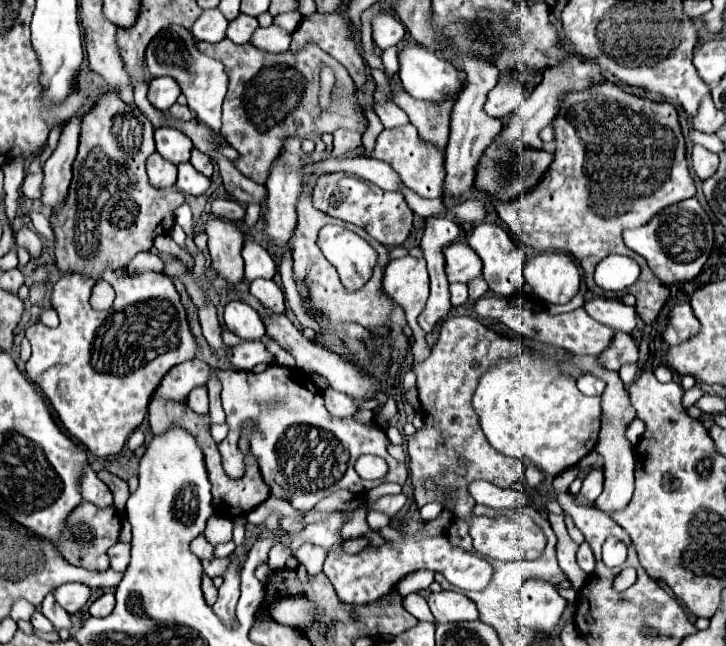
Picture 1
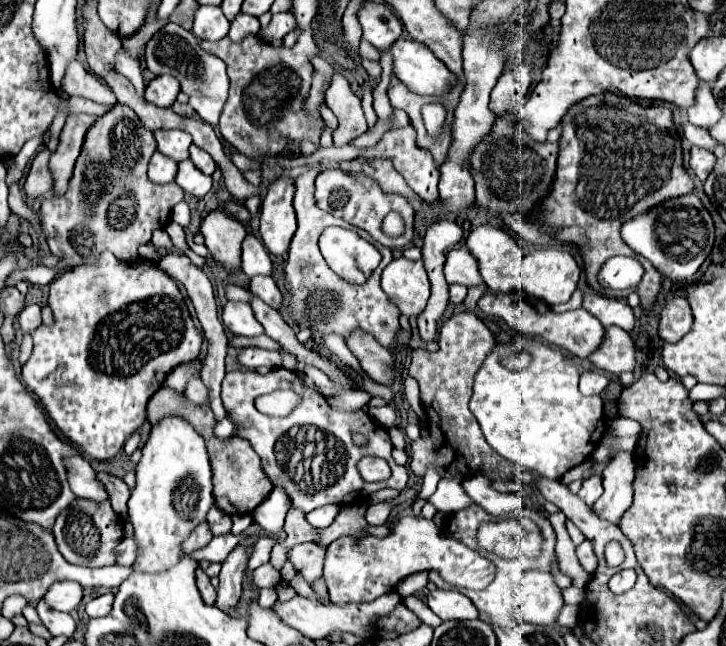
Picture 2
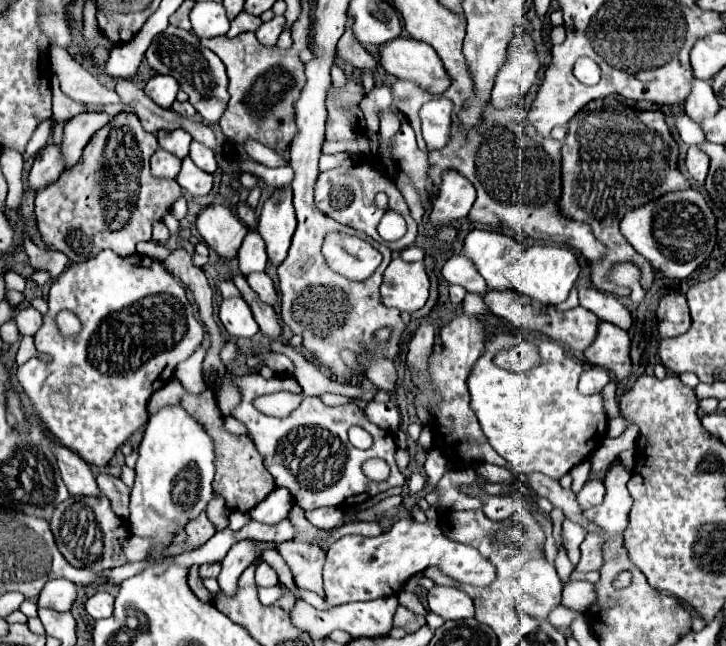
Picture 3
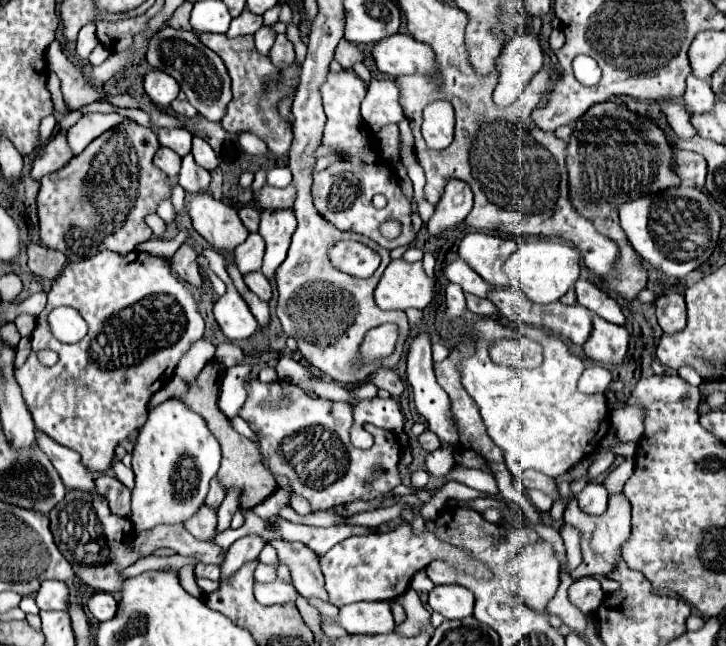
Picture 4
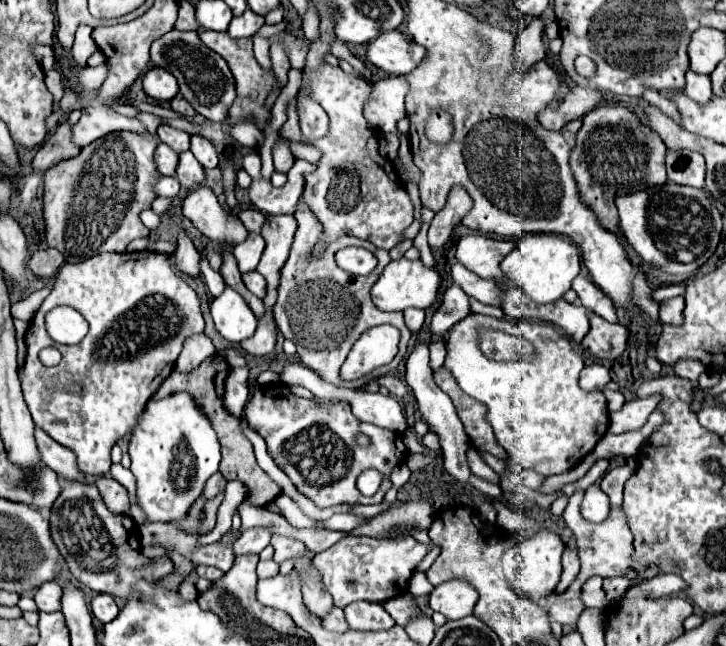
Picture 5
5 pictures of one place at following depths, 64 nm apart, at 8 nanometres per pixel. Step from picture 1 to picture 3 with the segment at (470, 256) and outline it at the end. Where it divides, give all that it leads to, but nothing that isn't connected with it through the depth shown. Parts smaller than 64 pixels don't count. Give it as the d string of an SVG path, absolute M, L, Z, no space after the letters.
M464 254L450 256L448 262L442 266L442 276L448 284L460 284L468 292L484 294L488 290L484 278L476 272L476 266L472 262L468 262L468 258Z

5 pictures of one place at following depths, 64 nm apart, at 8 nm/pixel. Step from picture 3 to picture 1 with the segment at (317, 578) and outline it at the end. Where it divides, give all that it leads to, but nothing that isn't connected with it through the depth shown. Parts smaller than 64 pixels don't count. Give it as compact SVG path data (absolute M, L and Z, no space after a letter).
M304 544L294 552L294 556L308 570L308 574L320 574L322 564L326 560L326 550L314 544Z

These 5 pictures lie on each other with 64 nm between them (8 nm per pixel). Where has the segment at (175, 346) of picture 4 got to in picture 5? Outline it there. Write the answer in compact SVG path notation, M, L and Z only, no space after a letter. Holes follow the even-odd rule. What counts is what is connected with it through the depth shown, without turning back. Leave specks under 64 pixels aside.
M148 250L126 252L126 254L104 252L76 264L66 262L54 280L52 292L48 294L42 308L36 312L36 316L30 322L30 328L26 332L28 356L24 368L18 372L24 400L34 418L34 424L42 428L58 444L70 448L78 456L78 468L86 476L104 476L112 466L110 462L112 446L136 426L140 414L144 412L146 402L170 376L176 358L182 352L184 340L190 338L192 334L200 334L202 330L204 330L204 318L200 312L200 300L196 292L184 282L184 278L180 278L172 270L172 264L166 254L156 254ZM60 304L78 310L80 314L84 314L86 322L90 324L90 334L78 346L58 344L46 332L44 316L48 314L48 310ZM46 346L54 346L62 354L60 364L54 368L46 368L38 360L38 352Z

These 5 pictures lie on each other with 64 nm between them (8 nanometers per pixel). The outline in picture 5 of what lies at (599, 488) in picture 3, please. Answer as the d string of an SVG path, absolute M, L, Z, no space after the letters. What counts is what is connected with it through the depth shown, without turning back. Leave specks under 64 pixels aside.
M592 484L586 492L584 492L584 500L582 500L582 516L586 520L592 522L602 522L608 516L610 510L610 500L608 496L602 492L602 488L598 484Z

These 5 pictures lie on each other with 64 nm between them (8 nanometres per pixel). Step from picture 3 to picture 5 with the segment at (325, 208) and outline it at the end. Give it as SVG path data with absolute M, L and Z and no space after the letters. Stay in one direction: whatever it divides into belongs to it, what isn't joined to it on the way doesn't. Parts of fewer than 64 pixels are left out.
M324 64L310 74L312 98L330 116L328 136L314 146L322 150L318 168L306 174L302 200L324 224L328 240L336 240L344 234L370 240L378 248L390 250L404 240L404 230L414 220L414 210L408 192L398 182L398 174L390 160L378 152L378 132L364 118L364 104L372 92L372 86L354 74L346 74L338 66Z

